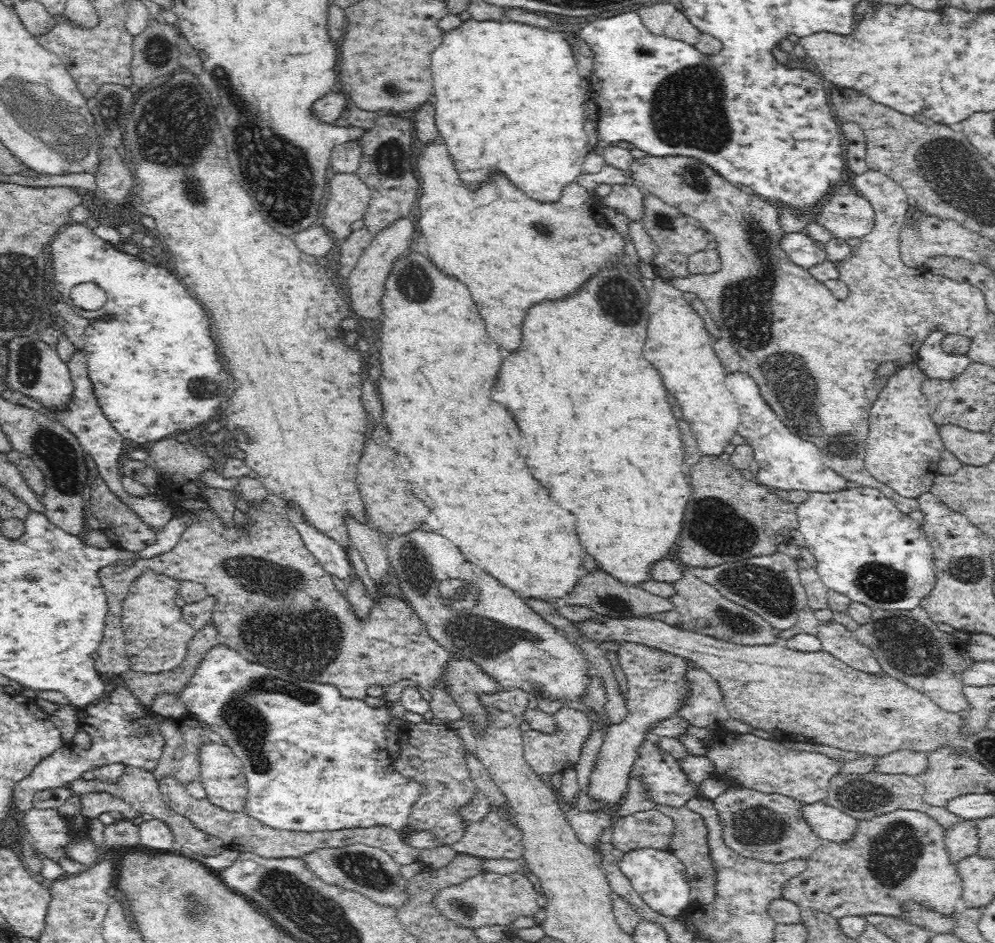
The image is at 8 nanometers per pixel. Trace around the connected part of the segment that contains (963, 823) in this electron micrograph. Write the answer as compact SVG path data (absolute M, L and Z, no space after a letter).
M961 819L945 830L948 854L955 862L977 854L978 839L974 820Z

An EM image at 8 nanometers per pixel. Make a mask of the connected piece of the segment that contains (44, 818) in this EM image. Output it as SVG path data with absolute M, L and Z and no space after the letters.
M28 808L24 811L22 824L27 829L30 843L41 856L49 857L59 864L65 875L84 872L87 865L70 859L62 846L68 844L66 823L54 808Z

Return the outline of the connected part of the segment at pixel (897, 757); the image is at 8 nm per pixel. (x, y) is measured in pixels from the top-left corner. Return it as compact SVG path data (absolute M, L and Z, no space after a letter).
M898 750L875 760L876 772L888 774L921 775L929 766L929 754L925 751Z

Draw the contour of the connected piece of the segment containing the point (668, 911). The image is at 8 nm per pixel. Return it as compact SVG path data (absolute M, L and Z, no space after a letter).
M638 848L619 854L619 857L618 866L623 876L630 879L634 891L652 910L664 916L678 917L691 904L690 888L684 876L684 863L670 850Z

